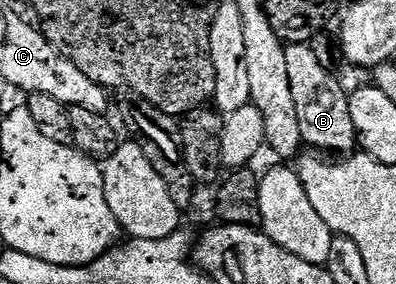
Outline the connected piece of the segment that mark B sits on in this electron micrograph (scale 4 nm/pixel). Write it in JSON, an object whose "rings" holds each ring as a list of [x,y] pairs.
{"rings":[[[310,44],[286,45],[285,63],[289,69],[289,87],[293,90],[293,102],[297,105],[297,122],[301,125],[304,145],[327,154],[354,153],[357,137],[350,114],[349,92],[339,85],[338,75],[317,62]]]}

